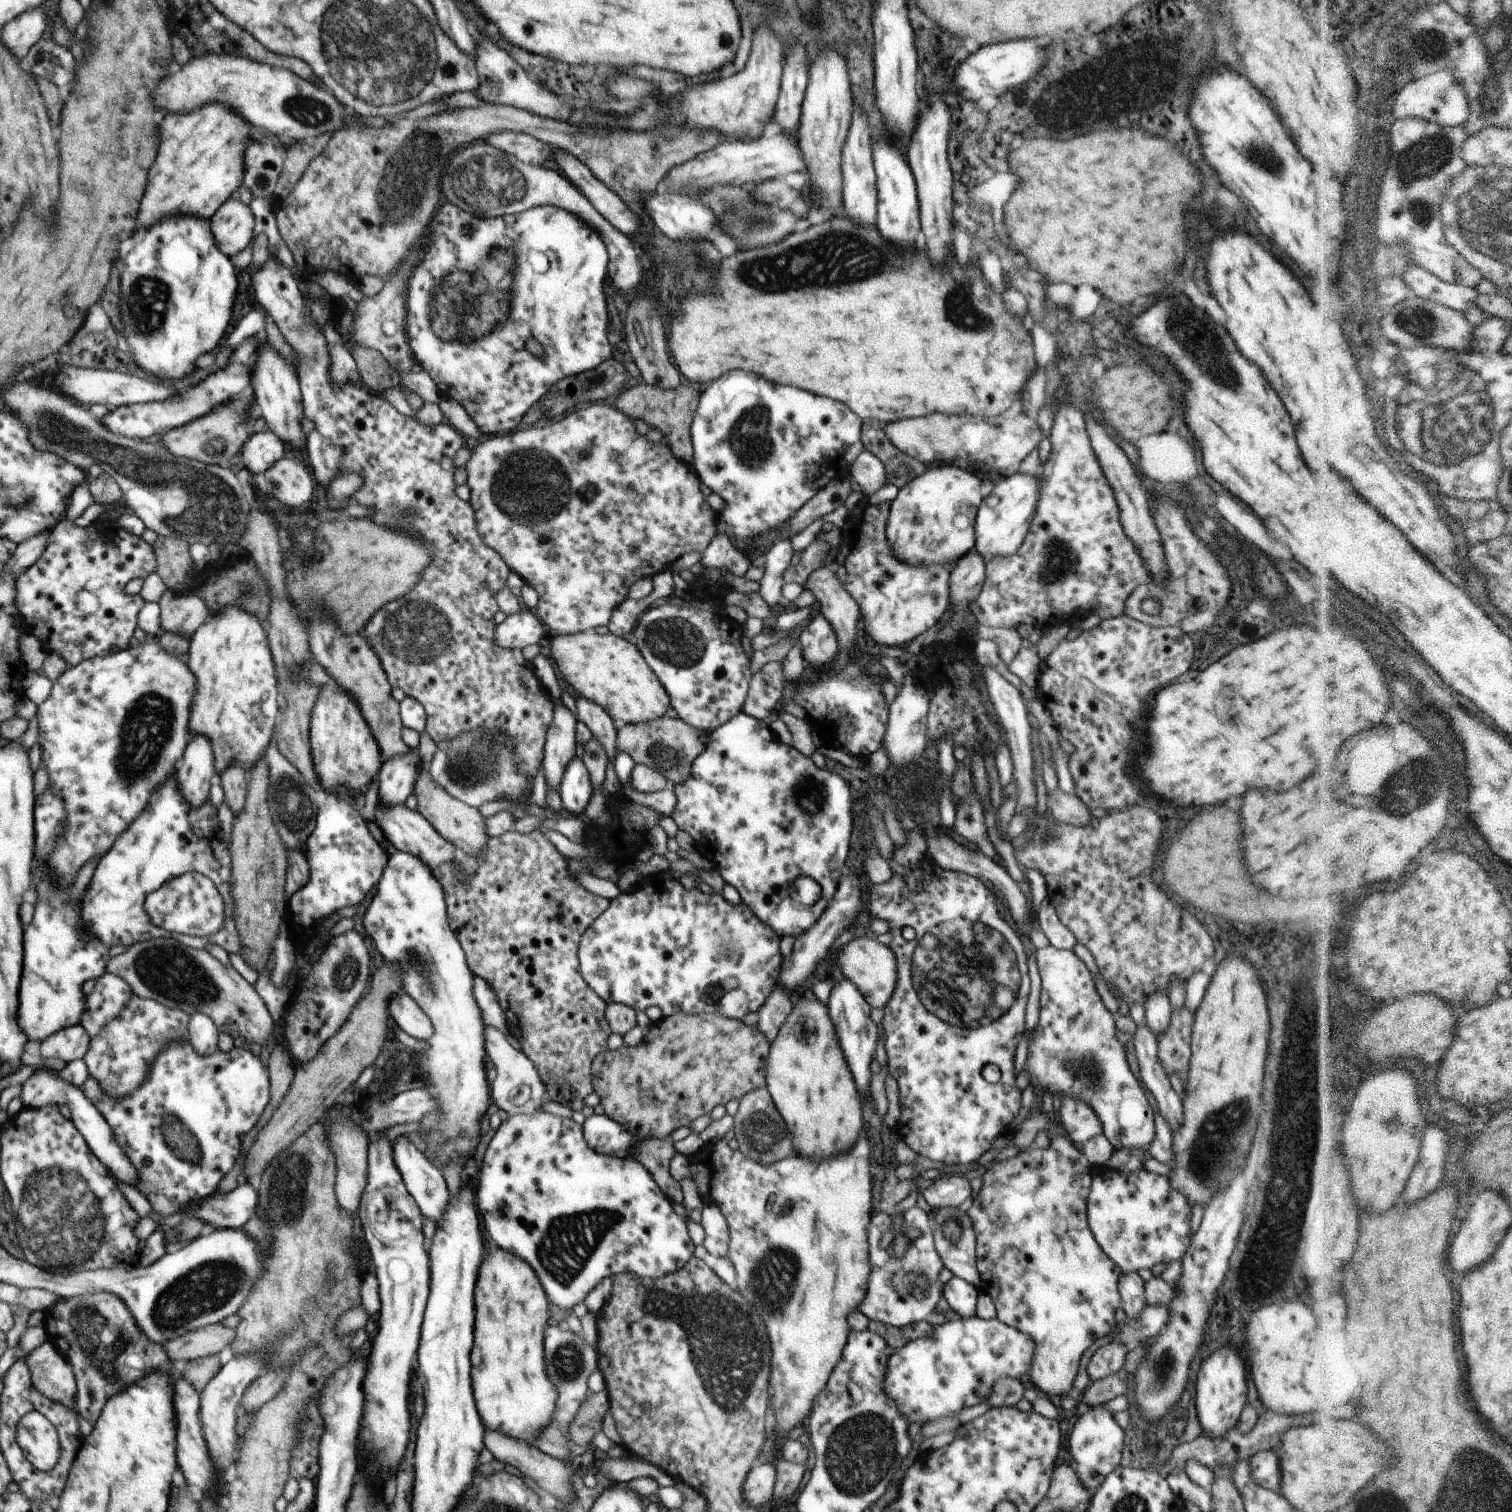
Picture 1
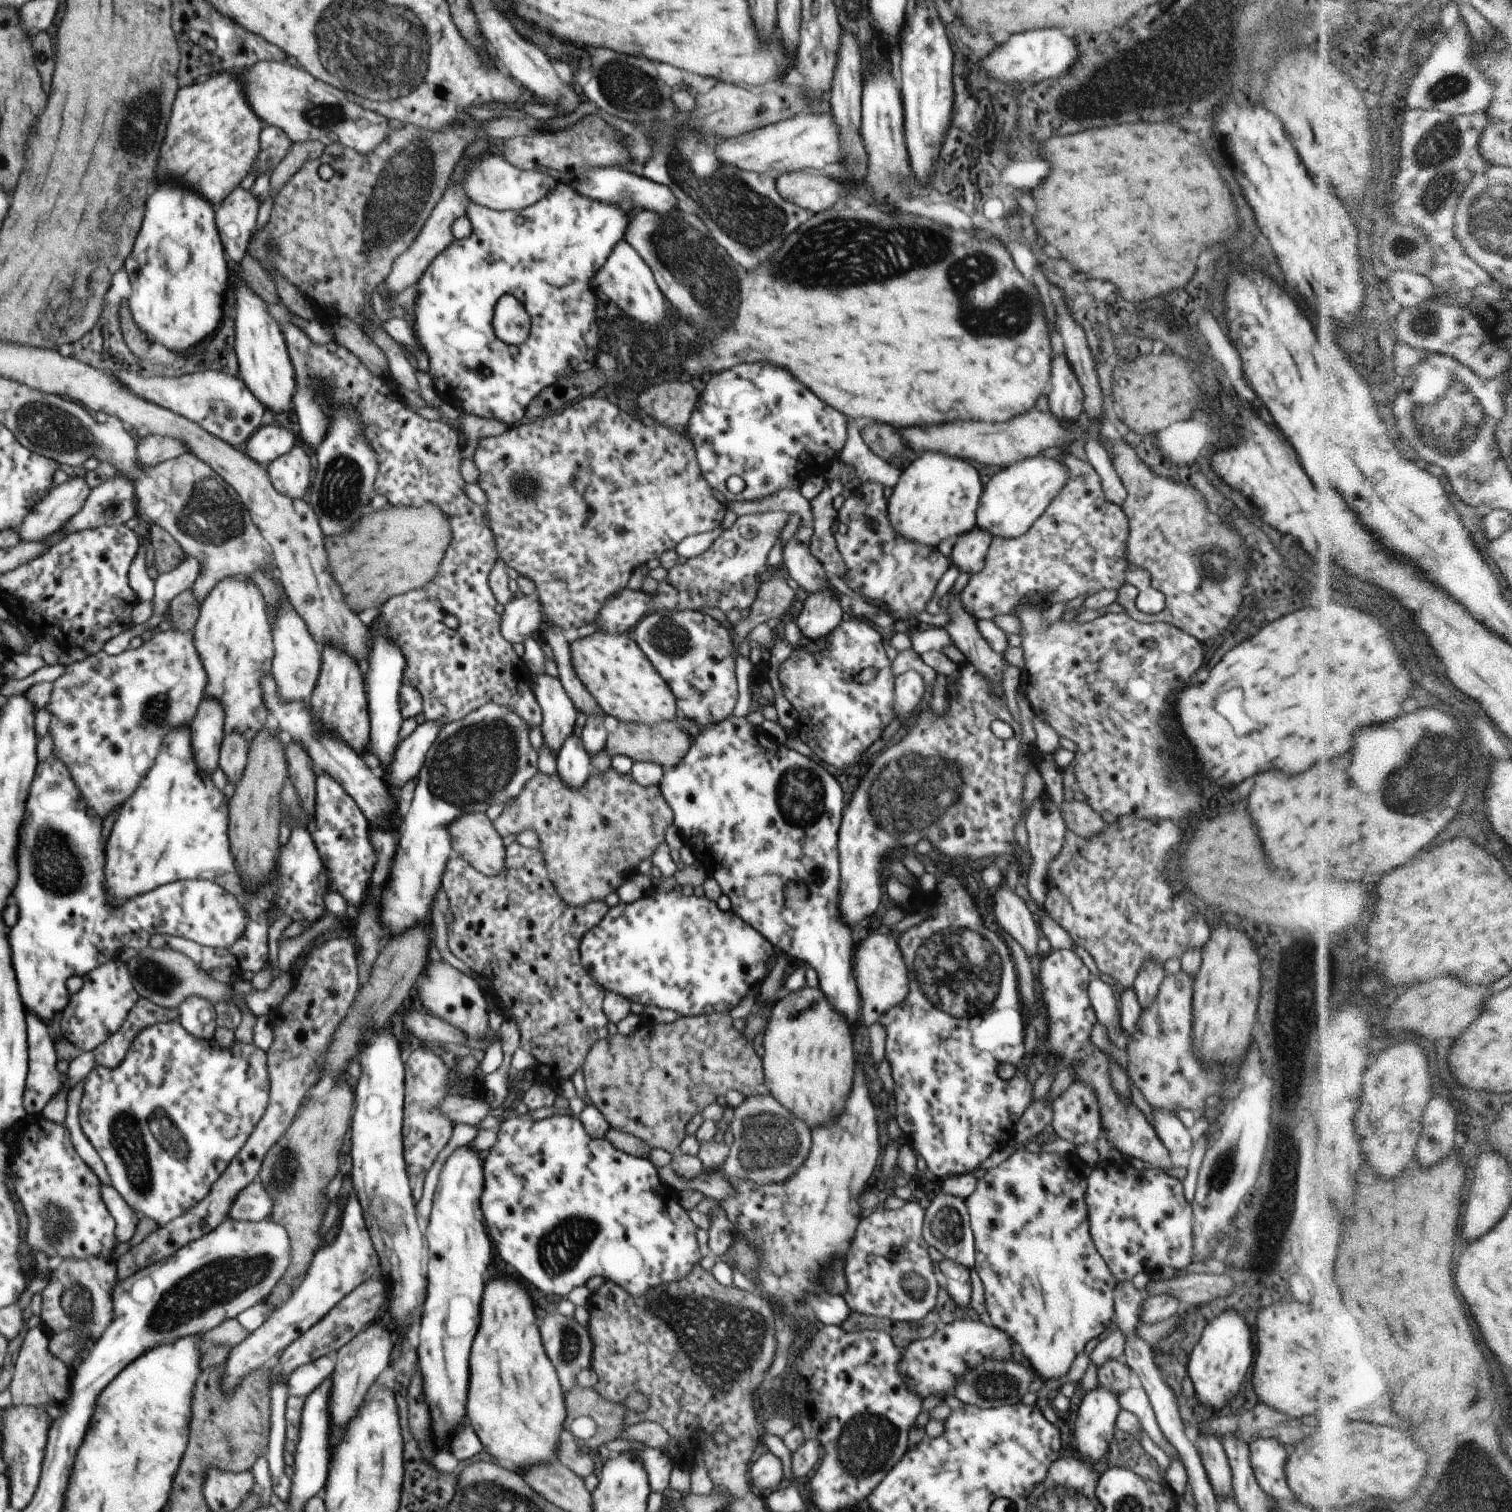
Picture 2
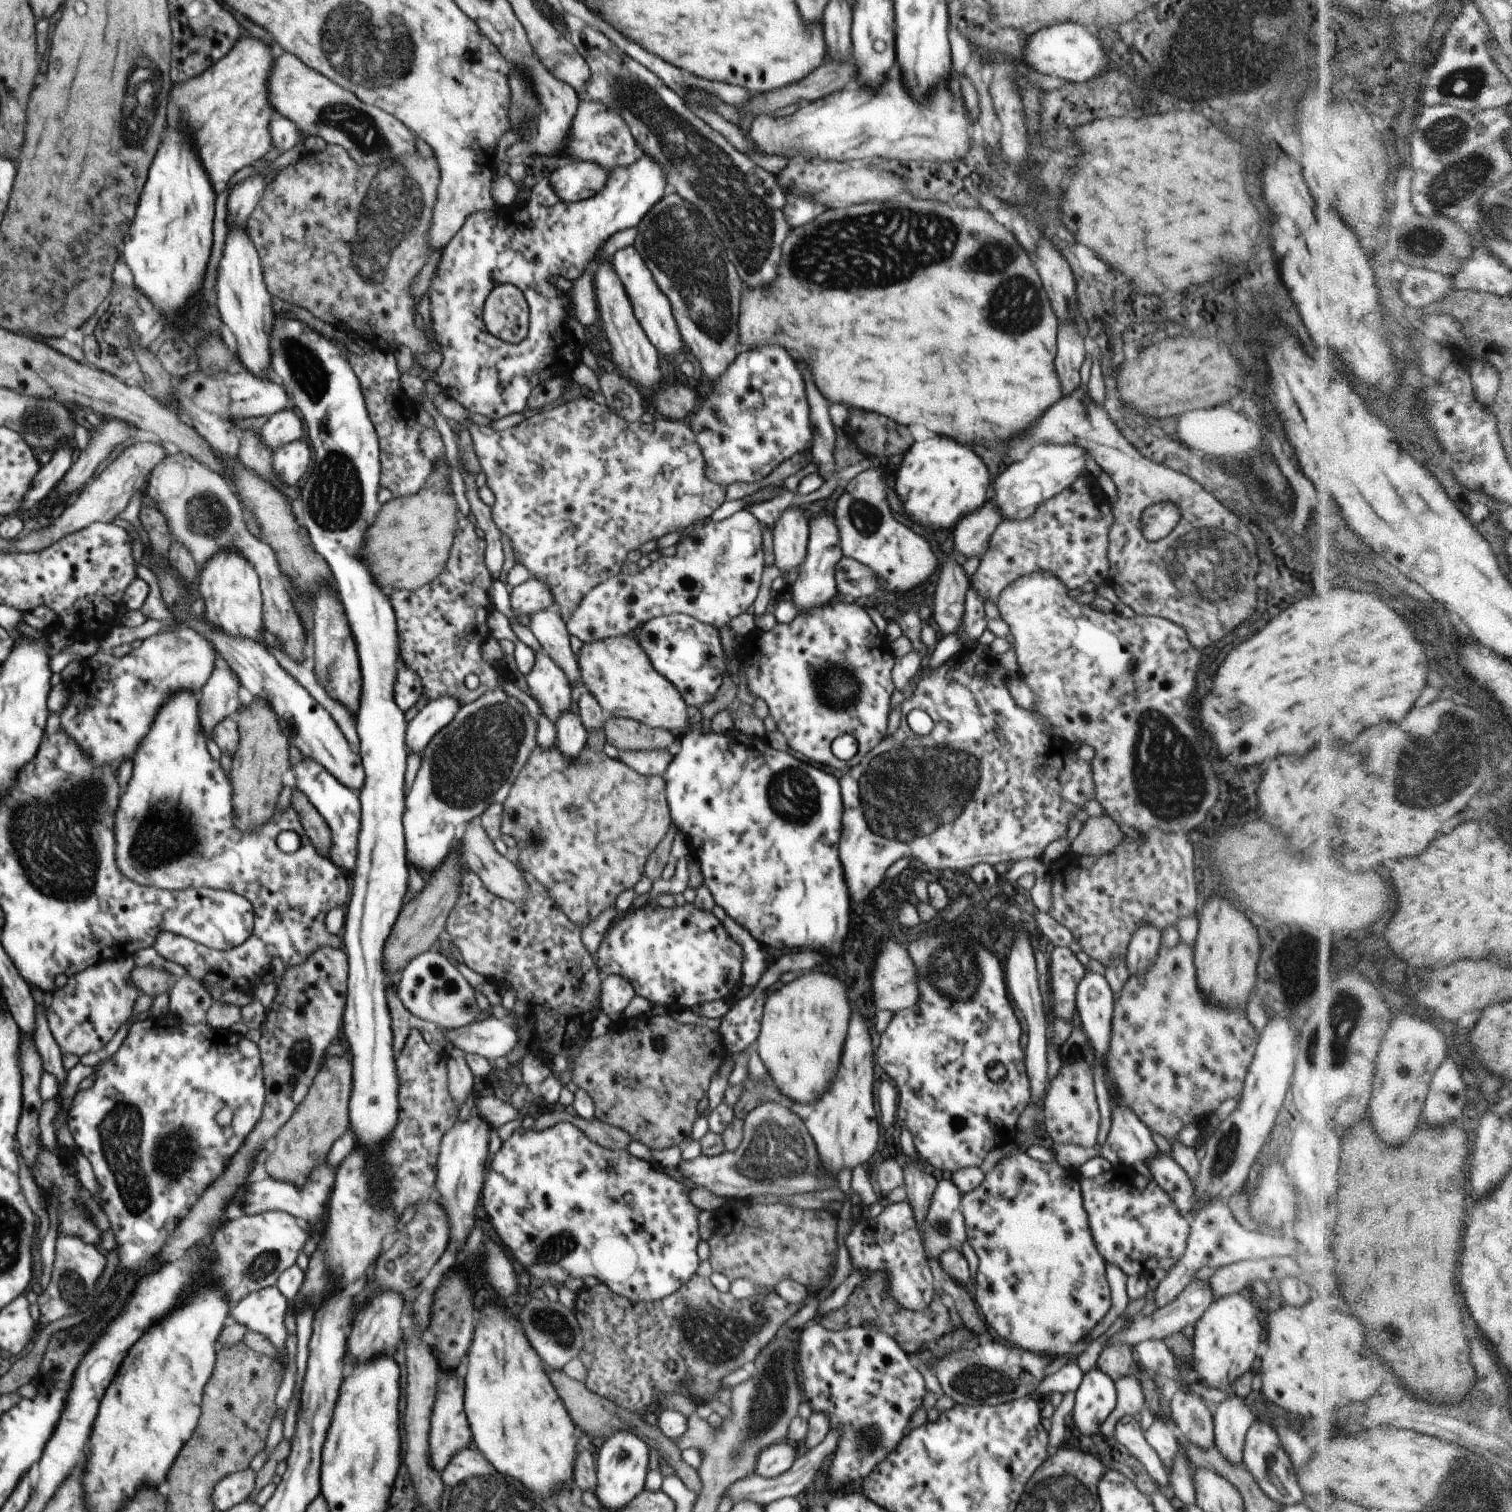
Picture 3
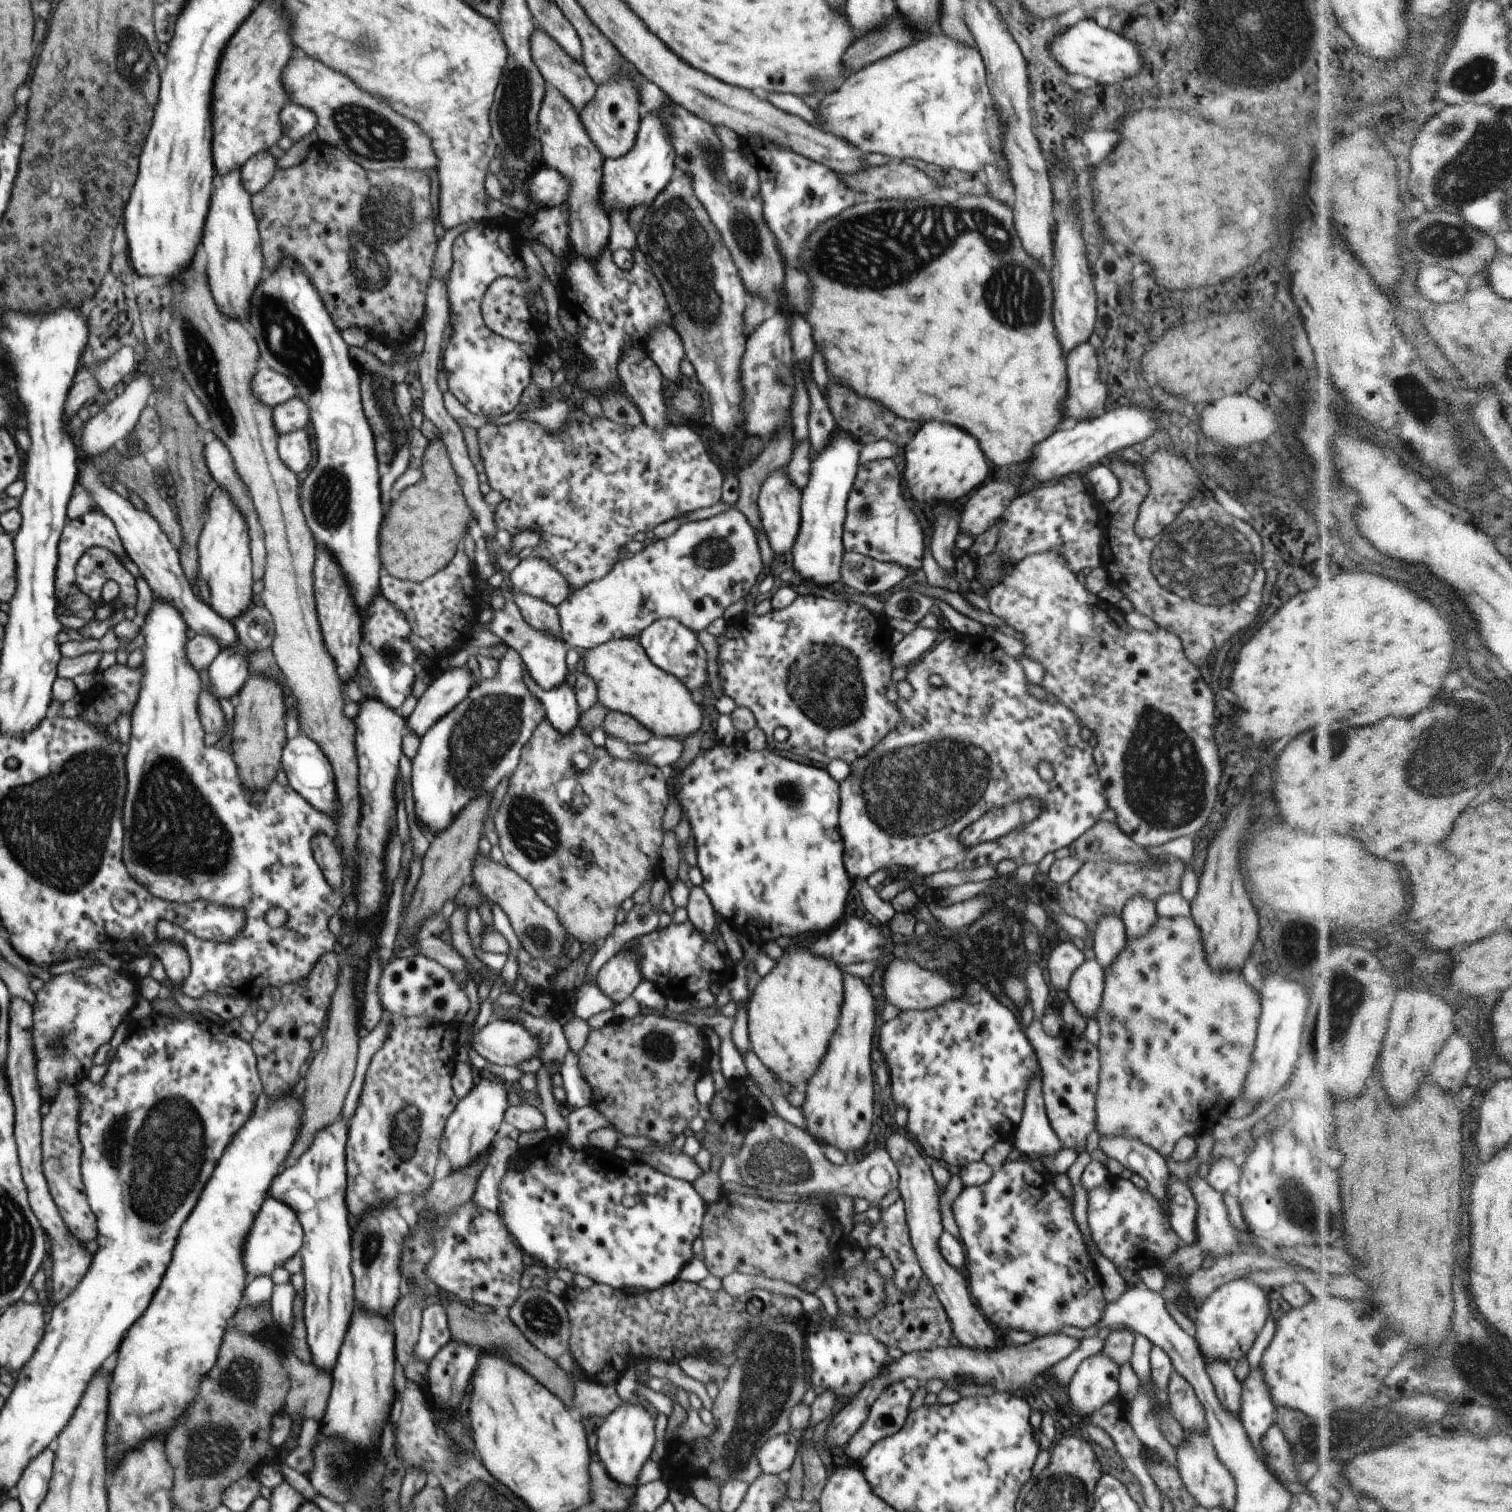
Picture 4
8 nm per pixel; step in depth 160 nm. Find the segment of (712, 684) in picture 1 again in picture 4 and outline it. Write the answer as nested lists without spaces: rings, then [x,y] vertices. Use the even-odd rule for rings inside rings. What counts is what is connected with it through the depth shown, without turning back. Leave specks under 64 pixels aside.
[[[661,618],[650,623],[642,632],[636,637],[642,648],[646,651],[648,658],[662,670],[673,674],[688,688],[690,692],[696,694],[695,690],[706,686],[708,681],[708,673],[706,666],[708,666],[708,654],[702,647],[698,636],[693,630],[684,626],[679,620],[675,618]]]

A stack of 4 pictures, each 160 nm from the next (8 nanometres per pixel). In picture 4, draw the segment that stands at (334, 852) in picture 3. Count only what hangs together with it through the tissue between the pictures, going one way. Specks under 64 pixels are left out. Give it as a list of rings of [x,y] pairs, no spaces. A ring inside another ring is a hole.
[[[300,734],[292,740],[287,739],[281,754],[281,767],[286,773],[289,785],[298,793],[312,808],[318,812],[327,814],[333,819],[339,817],[341,810],[335,783],[334,771],[329,758],[322,749],[304,734]]]

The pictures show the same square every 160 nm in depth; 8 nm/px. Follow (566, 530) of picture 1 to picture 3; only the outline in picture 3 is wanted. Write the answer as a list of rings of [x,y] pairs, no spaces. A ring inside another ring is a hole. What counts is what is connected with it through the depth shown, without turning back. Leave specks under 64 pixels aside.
[[[580,398],[578,402],[566,402],[566,404],[562,402],[561,405],[556,405],[556,408],[552,410],[545,410],[539,414],[528,416],[517,426],[507,430],[500,431],[488,426],[471,425],[469,432],[476,457],[482,470],[486,473],[486,486],[495,497],[494,505],[491,507],[494,523],[498,526],[501,534],[508,536],[516,562],[520,562],[522,566],[528,569],[530,575],[536,576],[538,580],[542,580],[550,588],[550,592],[554,596],[554,608],[558,610],[565,622],[568,621],[568,618],[572,618],[572,612],[578,608],[582,598],[594,586],[598,586],[598,584],[606,582],[608,578],[621,573],[622,565],[626,562],[629,552],[637,550],[642,544],[646,544],[650,540],[660,539],[669,532],[690,530],[701,525],[726,501],[727,489],[716,482],[712,482],[706,476],[704,456],[698,445],[696,434],[688,425],[668,418],[660,418],[652,424],[644,424],[642,421],[627,422],[618,414],[609,411],[600,398],[594,402],[590,398]]]

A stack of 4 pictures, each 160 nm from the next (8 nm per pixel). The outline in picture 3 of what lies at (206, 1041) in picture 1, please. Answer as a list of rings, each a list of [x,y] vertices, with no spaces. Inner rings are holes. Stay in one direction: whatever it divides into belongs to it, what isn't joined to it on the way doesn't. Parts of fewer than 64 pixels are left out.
[[[190,976],[173,979],[169,991],[169,1012],[182,1018],[188,1024],[199,1024],[206,1021],[206,1012],[212,1006],[212,996]]]

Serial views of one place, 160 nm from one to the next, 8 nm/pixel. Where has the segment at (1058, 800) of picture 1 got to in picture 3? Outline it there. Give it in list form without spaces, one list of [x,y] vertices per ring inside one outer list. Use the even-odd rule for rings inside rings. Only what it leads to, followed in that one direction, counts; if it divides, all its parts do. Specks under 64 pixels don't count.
[[[1107,815],[1086,817],[1080,834],[1071,843],[1071,854],[1080,856],[1104,856],[1116,850],[1126,840],[1119,825]]]

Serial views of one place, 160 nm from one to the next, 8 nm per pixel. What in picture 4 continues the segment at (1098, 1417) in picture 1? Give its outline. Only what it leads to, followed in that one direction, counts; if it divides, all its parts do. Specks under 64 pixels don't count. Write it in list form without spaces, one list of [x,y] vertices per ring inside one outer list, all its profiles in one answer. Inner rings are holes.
[[[1104,1352],[1086,1358],[1068,1384],[1071,1409],[1082,1419],[1119,1395],[1120,1366]]]

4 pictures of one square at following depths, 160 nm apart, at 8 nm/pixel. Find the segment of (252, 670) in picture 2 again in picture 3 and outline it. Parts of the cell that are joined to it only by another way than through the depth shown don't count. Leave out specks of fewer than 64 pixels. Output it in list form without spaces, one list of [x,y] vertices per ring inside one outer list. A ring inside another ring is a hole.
[[[224,548],[214,554],[206,566],[199,571],[198,592],[204,600],[204,618],[222,629],[224,634],[236,638],[252,638],[256,642],[265,644],[263,633],[263,598],[259,586],[259,575],[254,566],[234,548]]]

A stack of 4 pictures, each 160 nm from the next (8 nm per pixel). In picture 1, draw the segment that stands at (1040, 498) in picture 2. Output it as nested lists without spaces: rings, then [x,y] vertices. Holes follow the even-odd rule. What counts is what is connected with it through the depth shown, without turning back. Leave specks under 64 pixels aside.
[[[1016,472],[1010,477],[1000,479],[988,498],[981,502],[973,527],[975,528],[975,549],[986,562],[994,557],[1009,557],[1019,551],[1019,546],[1022,546],[1029,533],[1040,494],[1040,485],[1041,481],[1037,476],[1032,477]]]

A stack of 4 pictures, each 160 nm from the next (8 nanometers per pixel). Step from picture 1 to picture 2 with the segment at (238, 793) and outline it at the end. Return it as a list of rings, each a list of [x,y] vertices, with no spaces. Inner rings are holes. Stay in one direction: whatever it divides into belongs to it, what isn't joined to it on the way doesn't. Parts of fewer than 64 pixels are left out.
[[[232,733],[223,737],[219,750],[219,767],[226,775],[227,782],[235,787],[244,772],[248,751],[249,744],[241,734]]]

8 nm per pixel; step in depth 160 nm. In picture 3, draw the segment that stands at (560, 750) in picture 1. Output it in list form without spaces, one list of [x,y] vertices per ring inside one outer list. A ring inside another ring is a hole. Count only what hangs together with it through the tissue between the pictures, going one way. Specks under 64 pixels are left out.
[[[542,648],[534,650],[534,656],[534,668],[525,676],[526,684],[542,712],[556,723],[562,712],[572,706],[570,678]]]

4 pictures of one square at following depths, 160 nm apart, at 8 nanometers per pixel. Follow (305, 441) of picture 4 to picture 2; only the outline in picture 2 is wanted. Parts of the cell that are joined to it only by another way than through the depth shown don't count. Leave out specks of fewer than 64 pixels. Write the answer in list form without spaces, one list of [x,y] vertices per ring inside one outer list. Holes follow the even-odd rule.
[[[293,446],[286,454],[273,460],[267,469],[271,485],[291,499],[304,498],[310,482],[310,458],[300,448]]]

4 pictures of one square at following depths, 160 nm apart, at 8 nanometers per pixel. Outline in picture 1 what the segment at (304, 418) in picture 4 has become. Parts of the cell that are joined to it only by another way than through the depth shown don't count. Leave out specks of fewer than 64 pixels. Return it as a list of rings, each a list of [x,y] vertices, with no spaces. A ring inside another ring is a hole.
[[[270,429],[253,433],[243,444],[240,458],[246,472],[261,477],[271,466],[285,456],[287,446]]]

